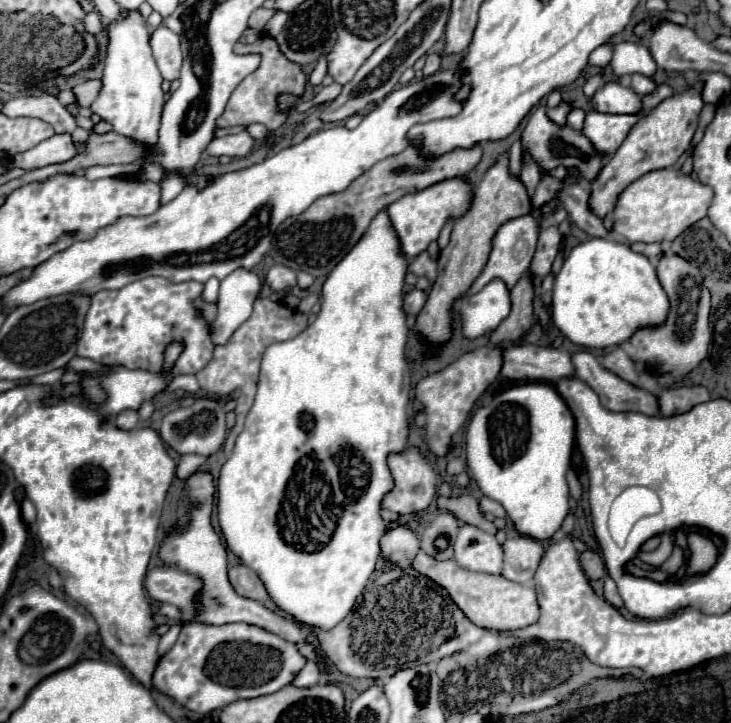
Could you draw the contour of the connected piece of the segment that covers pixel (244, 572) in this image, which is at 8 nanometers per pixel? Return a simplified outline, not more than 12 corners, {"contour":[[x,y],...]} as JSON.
{"contour":[[245,565],[229,569],[229,581],[241,597],[273,611],[265,585]]}

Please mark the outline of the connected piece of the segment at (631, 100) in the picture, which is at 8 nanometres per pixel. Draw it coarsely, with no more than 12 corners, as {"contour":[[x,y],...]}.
{"contour":[[607,83],[591,105],[599,113],[639,115],[641,97]]}

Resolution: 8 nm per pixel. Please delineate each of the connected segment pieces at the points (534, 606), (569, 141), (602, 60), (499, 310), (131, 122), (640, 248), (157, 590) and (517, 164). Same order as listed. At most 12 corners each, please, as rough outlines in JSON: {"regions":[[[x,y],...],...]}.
{"regions":[[[419,551],[413,569],[483,629],[539,619],[535,589]],[[539,105],[521,133],[523,157],[541,171],[605,165],[583,131],[557,125]],[[611,43],[599,45],[589,63],[607,67],[611,63]],[[501,279],[459,303],[465,337],[497,329],[509,315]],[[139,11],[109,27],[91,111],[157,145],[161,73]],[[631,243],[633,251],[657,259],[661,255],[659,243]],[[181,569],[147,571],[151,599],[179,607],[183,621],[199,609],[199,577]],[[519,143],[509,149],[509,175],[521,175]]]}

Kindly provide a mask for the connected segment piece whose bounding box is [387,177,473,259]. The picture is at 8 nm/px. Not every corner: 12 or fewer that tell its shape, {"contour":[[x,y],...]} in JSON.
{"contour":[[467,177],[411,193],[387,213],[409,259],[471,207]]}

